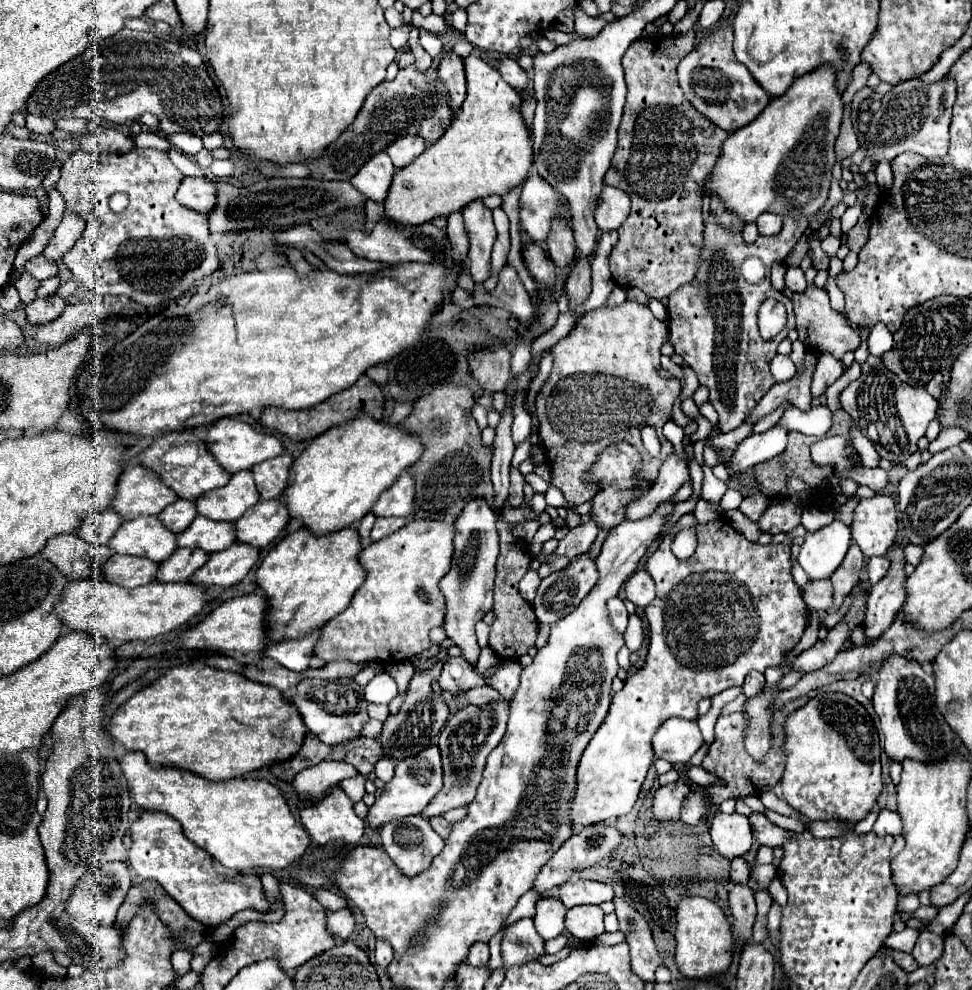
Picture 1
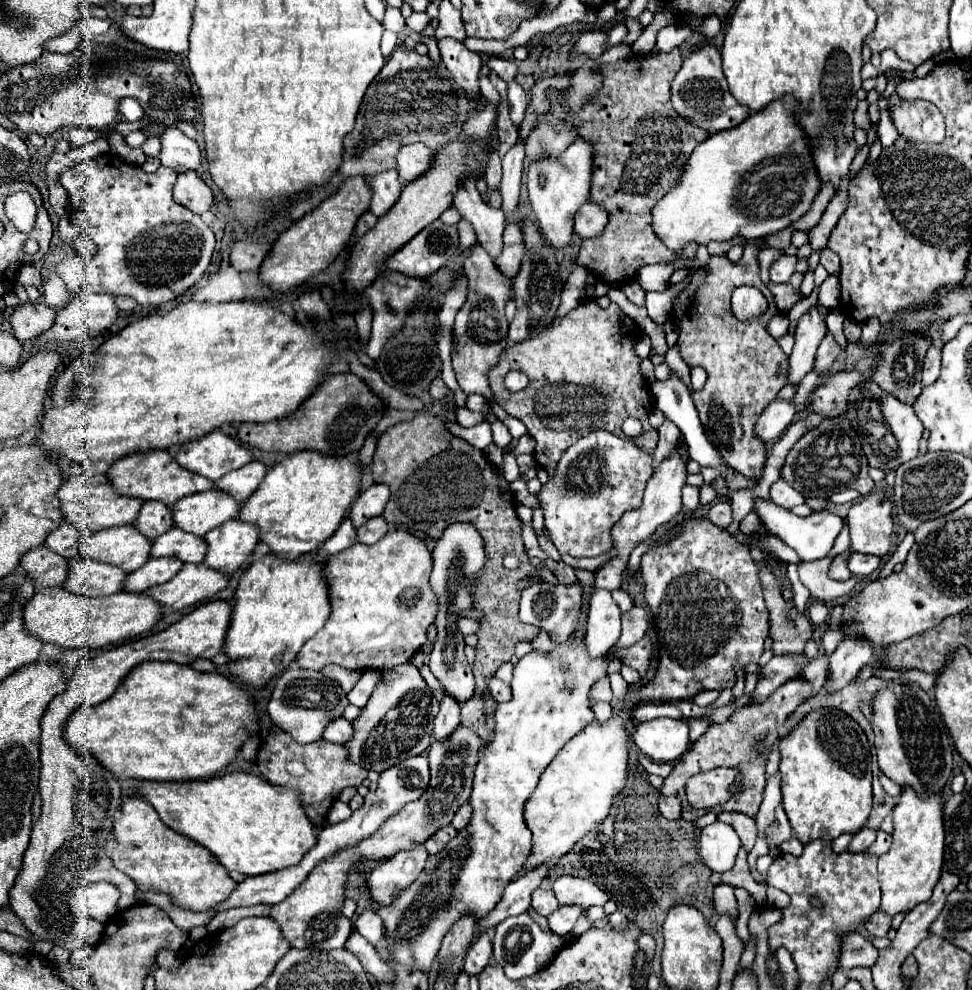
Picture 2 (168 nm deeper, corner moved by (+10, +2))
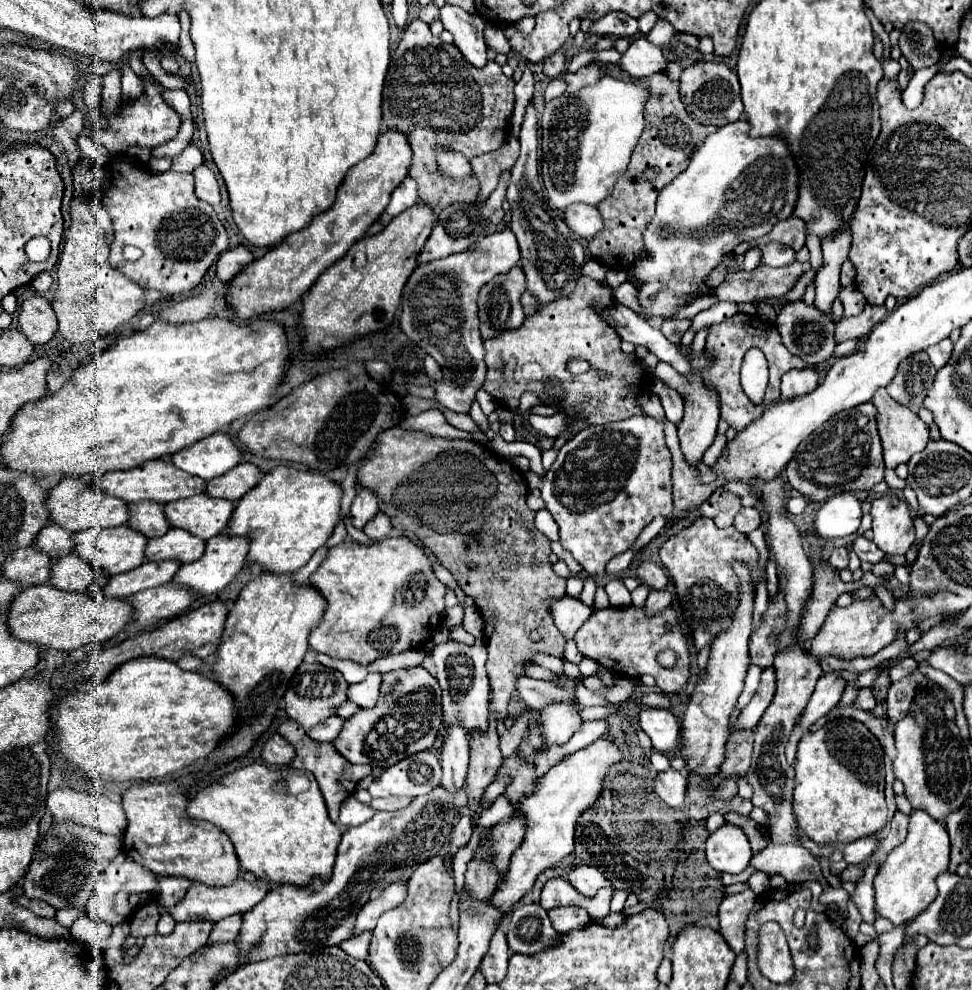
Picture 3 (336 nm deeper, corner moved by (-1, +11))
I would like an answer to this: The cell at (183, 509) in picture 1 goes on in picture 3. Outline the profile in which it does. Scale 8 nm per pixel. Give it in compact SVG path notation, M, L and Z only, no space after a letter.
M142 501L136 505L128 505L128 513L130 519L126 525L130 529L136 529L138 533L146 533L148 539L160 537L170 529L168 519L164 517L164 507L160 503Z

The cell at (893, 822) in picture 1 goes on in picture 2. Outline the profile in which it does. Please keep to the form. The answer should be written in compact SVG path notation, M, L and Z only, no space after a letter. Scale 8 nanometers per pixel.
M863 826L863 828L853 836L853 840L851 840L851 844L849 844L849 850L851 850L851 852L863 852L863 850L867 850L867 848L875 842L875 836L877 836L877 830L873 830L873 828L869 828L869 826Z

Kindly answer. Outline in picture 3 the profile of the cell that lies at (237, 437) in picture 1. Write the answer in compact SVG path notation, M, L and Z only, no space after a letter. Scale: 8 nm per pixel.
M214 433L174 453L172 465L204 481L210 481L240 463L240 457L242 453L236 449L226 433Z

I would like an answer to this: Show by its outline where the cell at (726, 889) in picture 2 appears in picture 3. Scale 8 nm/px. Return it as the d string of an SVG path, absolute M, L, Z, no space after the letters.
M746 889L744 893L724 897L720 903L720 935L726 937L728 947L740 955L744 951L744 923L754 905L754 891Z

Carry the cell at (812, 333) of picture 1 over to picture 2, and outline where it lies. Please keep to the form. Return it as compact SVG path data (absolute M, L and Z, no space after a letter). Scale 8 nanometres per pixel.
M795 272L787 284L773 284L773 282L767 284L775 296L775 304L777 304L779 312L787 314L803 298L801 296L801 280L803 280L803 274Z

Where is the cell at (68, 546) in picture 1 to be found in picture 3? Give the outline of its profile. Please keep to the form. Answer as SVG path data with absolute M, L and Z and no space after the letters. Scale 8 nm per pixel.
M34 547L16 549L6 557L2 575L10 581L16 581L22 589L32 585L48 583L50 579L50 557Z

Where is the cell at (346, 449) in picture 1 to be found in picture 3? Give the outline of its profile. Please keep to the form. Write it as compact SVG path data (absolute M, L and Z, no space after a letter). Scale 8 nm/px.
M278 465L266 473L256 489L248 491L234 507L228 521L228 535L246 537L250 541L248 563L260 565L268 573L290 575L304 567L314 551L322 547L340 519L342 489L322 473L310 473L294 465Z

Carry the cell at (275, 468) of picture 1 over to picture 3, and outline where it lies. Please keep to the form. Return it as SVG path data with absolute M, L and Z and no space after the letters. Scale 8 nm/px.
M240 463L228 473L212 479L206 483L206 495L216 497L216 499L228 499L228 501L238 501L244 497L262 477L258 467L250 463Z

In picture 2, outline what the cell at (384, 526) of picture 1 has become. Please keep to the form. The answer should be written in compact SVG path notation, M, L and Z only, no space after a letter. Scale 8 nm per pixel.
M375 516L373 520L365 522L361 528L357 528L357 542L363 544L375 544L377 540L381 540L389 530L389 524L385 522L385 518Z

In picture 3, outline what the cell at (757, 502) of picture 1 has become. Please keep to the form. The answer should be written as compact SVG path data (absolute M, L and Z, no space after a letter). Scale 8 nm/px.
M716 489L712 493L712 497L702 503L700 507L700 515L702 517L710 517L720 529L724 527L730 527L732 521L734 521L734 515L740 511L740 497L730 493L730 491L722 491L722 489Z

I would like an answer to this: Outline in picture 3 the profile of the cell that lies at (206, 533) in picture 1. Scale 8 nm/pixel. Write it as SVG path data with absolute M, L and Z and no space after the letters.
M168 529L166 535L150 539L146 545L146 561L178 561L178 563L192 563L204 553L206 543L198 537L192 537L184 529Z

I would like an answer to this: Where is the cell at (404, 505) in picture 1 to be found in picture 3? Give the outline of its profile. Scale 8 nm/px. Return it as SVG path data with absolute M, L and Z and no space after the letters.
M368 489L358 491L352 501L352 507L350 507L352 525L356 529L362 529L376 513L378 513L378 497Z

